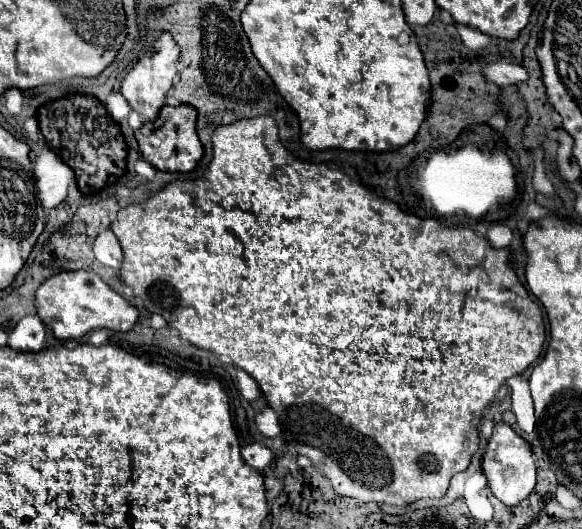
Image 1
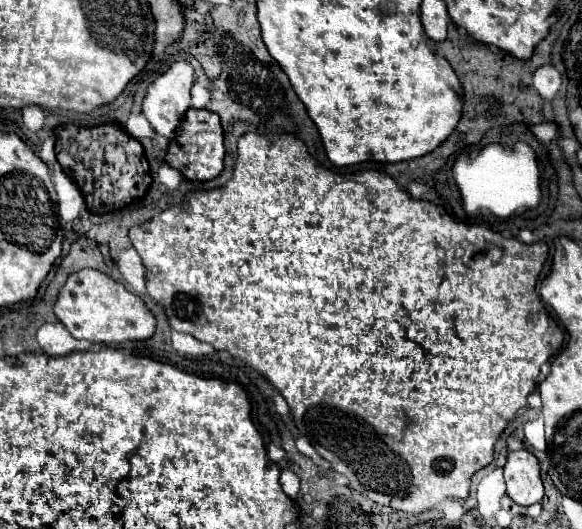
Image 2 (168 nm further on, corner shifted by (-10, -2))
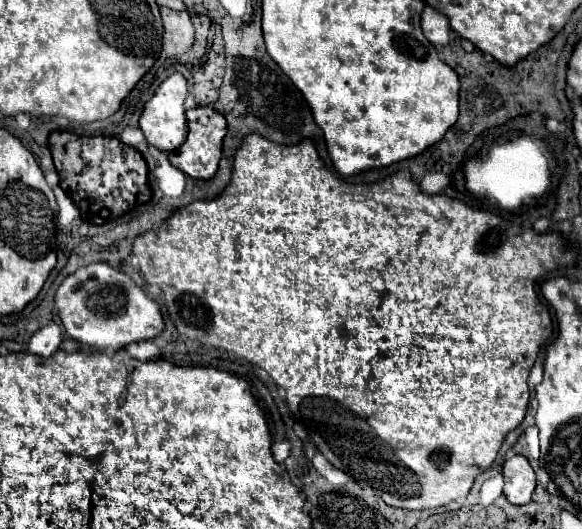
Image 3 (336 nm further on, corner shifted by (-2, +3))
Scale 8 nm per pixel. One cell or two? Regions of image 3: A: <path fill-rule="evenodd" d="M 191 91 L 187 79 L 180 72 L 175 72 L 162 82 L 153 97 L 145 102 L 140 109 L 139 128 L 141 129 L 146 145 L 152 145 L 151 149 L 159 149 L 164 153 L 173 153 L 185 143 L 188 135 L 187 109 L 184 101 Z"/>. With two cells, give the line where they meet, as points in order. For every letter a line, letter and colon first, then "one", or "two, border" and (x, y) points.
A: one

